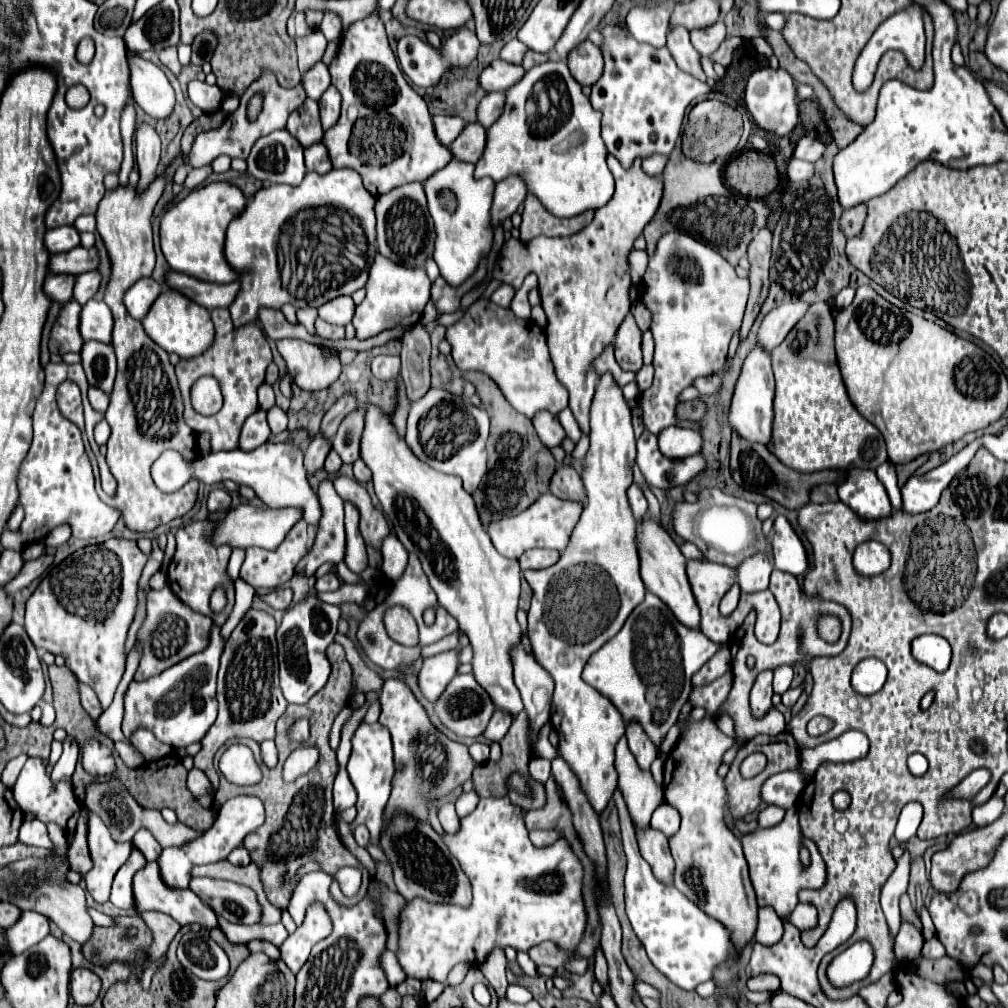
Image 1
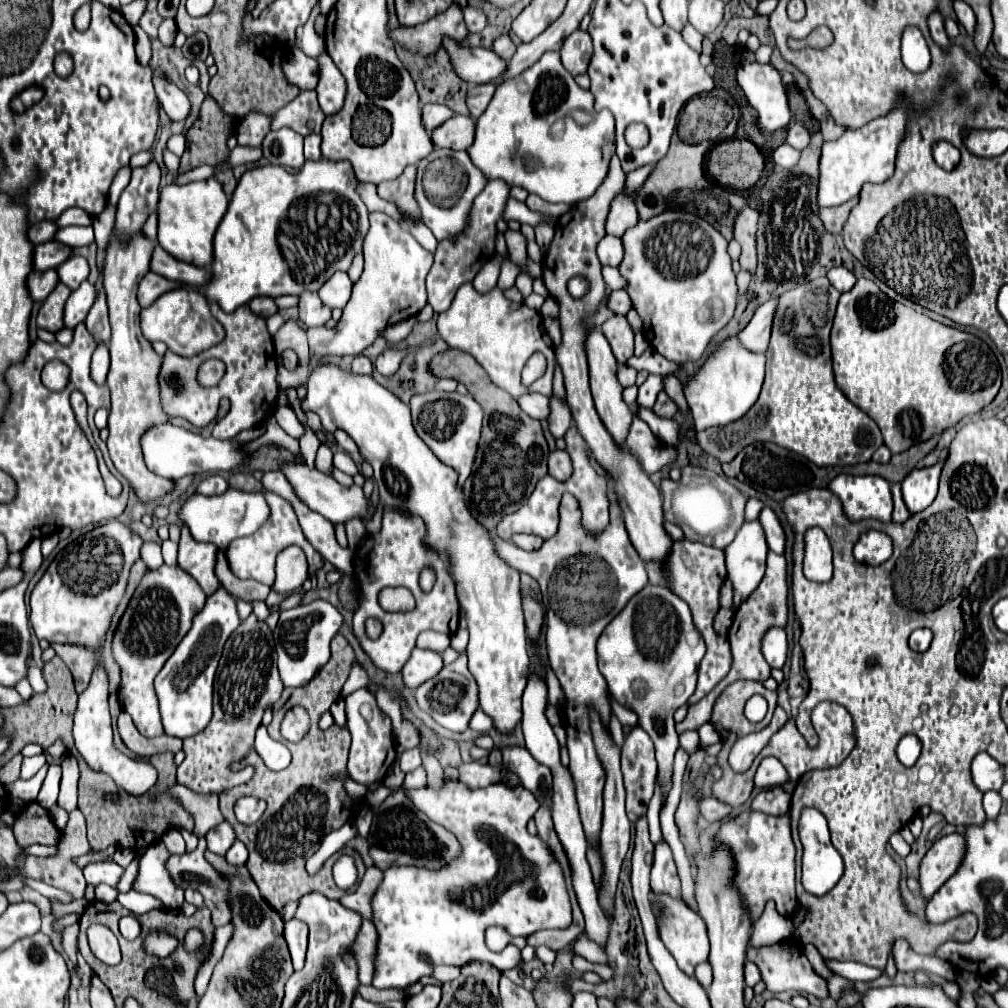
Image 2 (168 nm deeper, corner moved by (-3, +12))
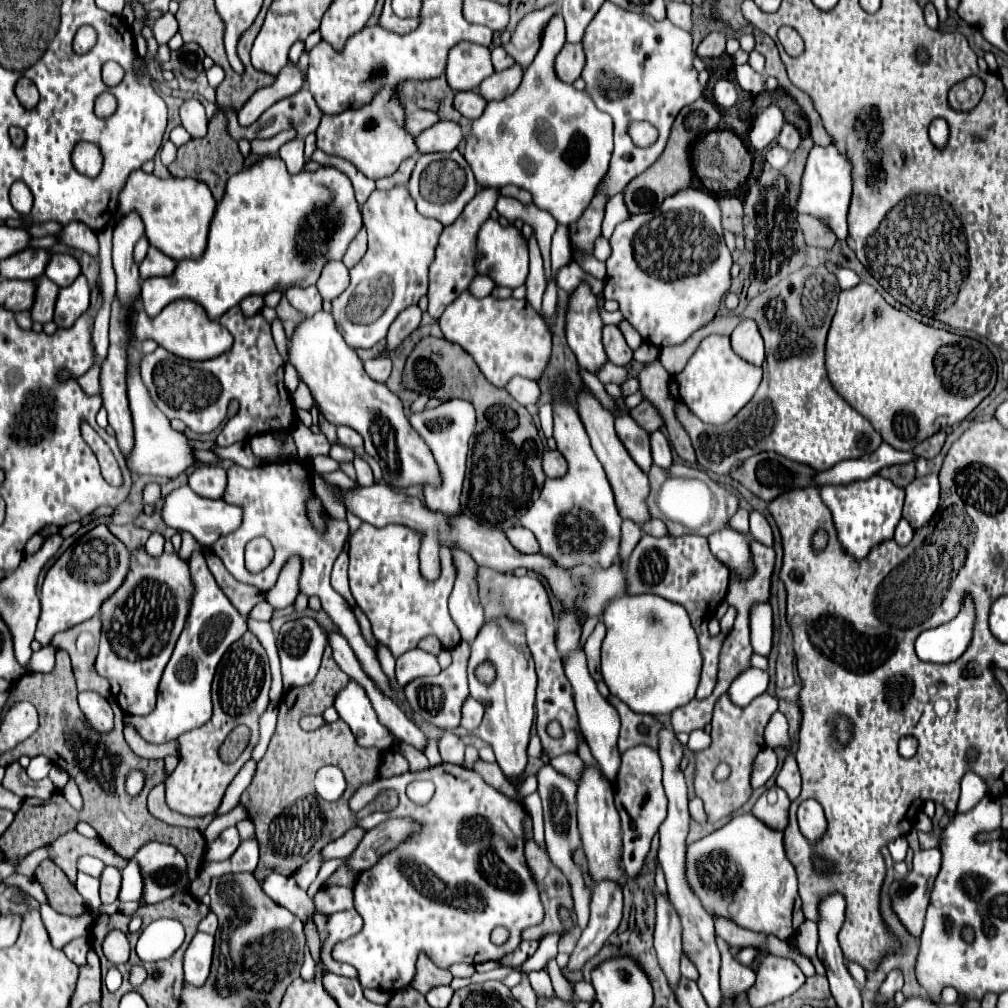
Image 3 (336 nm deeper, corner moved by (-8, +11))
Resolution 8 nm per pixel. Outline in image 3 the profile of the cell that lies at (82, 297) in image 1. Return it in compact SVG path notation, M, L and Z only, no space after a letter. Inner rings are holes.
M54 253L44 269L44 275L58 287L66 287L80 275L80 265L72 255Z

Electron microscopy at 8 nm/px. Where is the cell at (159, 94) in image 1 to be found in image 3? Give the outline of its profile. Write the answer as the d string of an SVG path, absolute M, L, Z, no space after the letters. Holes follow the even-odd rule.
M196 99L184 101L182 107L180 107L180 117L182 117L184 129L186 129L194 139L206 137L208 119L206 119L206 113L204 113L204 107L202 107L200 101L196 101Z

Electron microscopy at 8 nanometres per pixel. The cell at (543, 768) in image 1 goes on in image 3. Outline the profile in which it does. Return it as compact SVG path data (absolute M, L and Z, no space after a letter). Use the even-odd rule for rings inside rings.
M544 765L538 771L538 793L540 793L542 805L544 805L544 829L546 829L548 857L554 863L554 867L560 869L570 883L574 913L578 917L580 929L584 929L588 925L588 917L590 917L592 889L584 883L582 869L574 863L574 851L580 849L580 833L578 833L578 825L576 825L576 789L578 789L576 783L572 783L568 777L564 777L556 769L552 769L552 765Z

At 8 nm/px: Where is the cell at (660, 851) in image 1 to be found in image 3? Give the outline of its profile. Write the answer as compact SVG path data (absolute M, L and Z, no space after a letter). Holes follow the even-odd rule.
M656 895L656 931L654 947L658 953L658 963L674 991L680 981L680 957L682 957L682 927L680 917L674 911L668 897Z

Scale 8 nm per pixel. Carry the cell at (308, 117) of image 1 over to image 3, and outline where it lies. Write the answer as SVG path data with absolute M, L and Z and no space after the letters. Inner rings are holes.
M300 89L296 95L290 95L290 97L284 97L282 101L276 101L268 111L264 111L264 115L256 123L248 125L248 127L242 127L238 123L234 109L228 107L228 109L222 109L222 113L228 119L228 133L234 141L240 141L240 139L248 139L248 141L252 141L252 139L270 139L270 137L274 137L280 131L286 131L290 127L294 127L298 131L298 137L306 137L308 133L316 131L316 127L320 125L320 117L322 117L322 111L316 107L316 103L312 99L312 93L308 89Z

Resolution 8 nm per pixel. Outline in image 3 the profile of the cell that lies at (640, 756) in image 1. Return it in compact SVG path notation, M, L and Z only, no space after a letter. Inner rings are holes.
M638 745L628 749L622 755L620 773L614 781L614 805L622 819L622 837L624 837L624 853L622 863L628 877L636 879L642 871L644 859L650 851L652 837L656 835L660 823L666 817L666 795L662 789L662 763L654 749L646 745Z

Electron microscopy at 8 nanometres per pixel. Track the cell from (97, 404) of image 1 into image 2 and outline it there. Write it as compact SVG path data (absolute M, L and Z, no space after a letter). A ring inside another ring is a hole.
M97 346L91 362L91 378L95 378L99 386L103 386L107 380L107 368L109 368L109 350L107 346Z

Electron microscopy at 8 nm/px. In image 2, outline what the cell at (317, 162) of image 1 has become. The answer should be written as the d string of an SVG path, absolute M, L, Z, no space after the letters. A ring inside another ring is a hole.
M311 134L305 138L305 158L307 160L321 158L321 136L319 134Z

